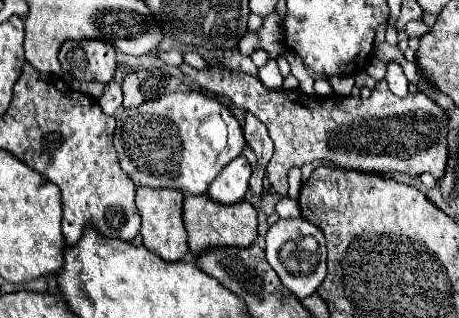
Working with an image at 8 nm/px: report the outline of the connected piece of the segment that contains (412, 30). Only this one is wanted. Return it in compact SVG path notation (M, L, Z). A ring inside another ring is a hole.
M422 17L416 20L410 21L406 27L405 32L409 38L421 38L426 33L429 33L431 28L429 28L422 20Z

